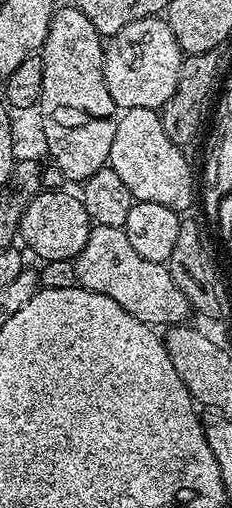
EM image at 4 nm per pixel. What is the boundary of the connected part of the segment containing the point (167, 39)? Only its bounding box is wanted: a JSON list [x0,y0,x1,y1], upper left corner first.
[105,16,183,110]

